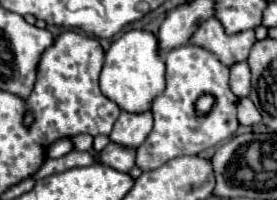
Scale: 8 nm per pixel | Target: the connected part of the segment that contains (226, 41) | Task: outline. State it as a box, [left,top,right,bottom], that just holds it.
[191,17,255,65]

